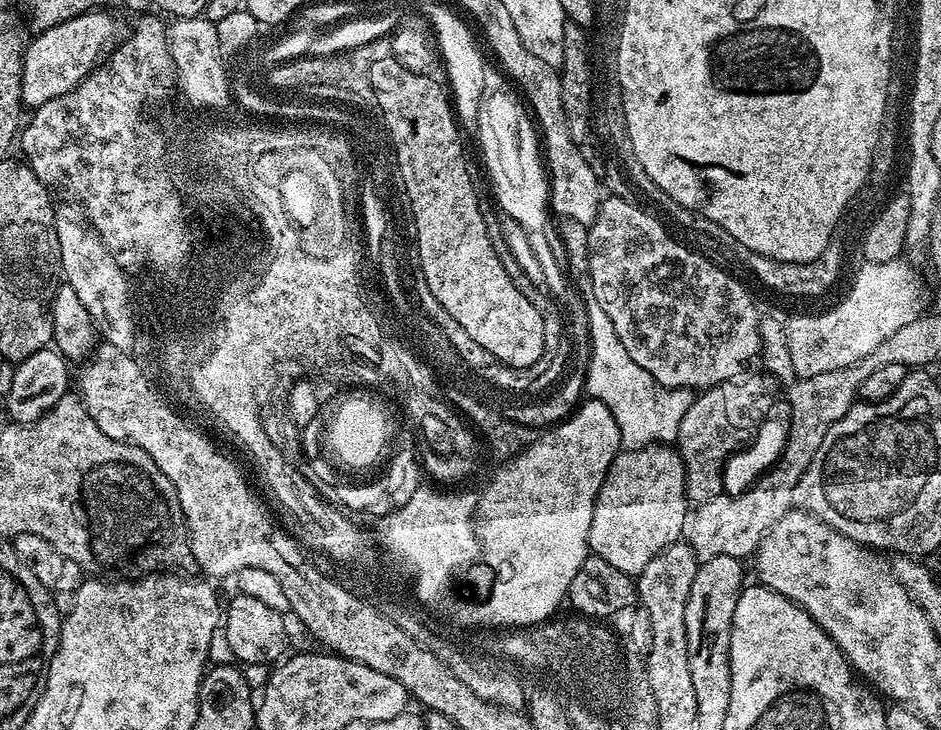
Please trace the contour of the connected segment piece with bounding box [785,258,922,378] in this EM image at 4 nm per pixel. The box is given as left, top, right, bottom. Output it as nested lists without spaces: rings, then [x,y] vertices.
[[[899,258],[882,264],[861,263],[854,282],[847,294],[834,308],[818,315],[806,314],[796,316],[785,325],[787,348],[790,352],[791,365],[799,376],[808,377],[824,374],[829,370],[838,370],[844,366],[856,364],[859,358],[880,346],[886,338],[890,338],[899,327],[906,326],[921,315],[922,288],[913,268]]]

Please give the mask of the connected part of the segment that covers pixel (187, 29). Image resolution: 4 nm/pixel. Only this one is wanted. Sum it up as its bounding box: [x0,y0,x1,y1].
[167,16,230,109]

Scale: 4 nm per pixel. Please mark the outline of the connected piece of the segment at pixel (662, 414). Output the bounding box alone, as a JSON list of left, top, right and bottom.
[583,294,694,449]

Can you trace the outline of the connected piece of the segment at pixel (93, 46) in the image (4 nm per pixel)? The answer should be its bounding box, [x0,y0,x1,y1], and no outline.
[20,11,121,110]

